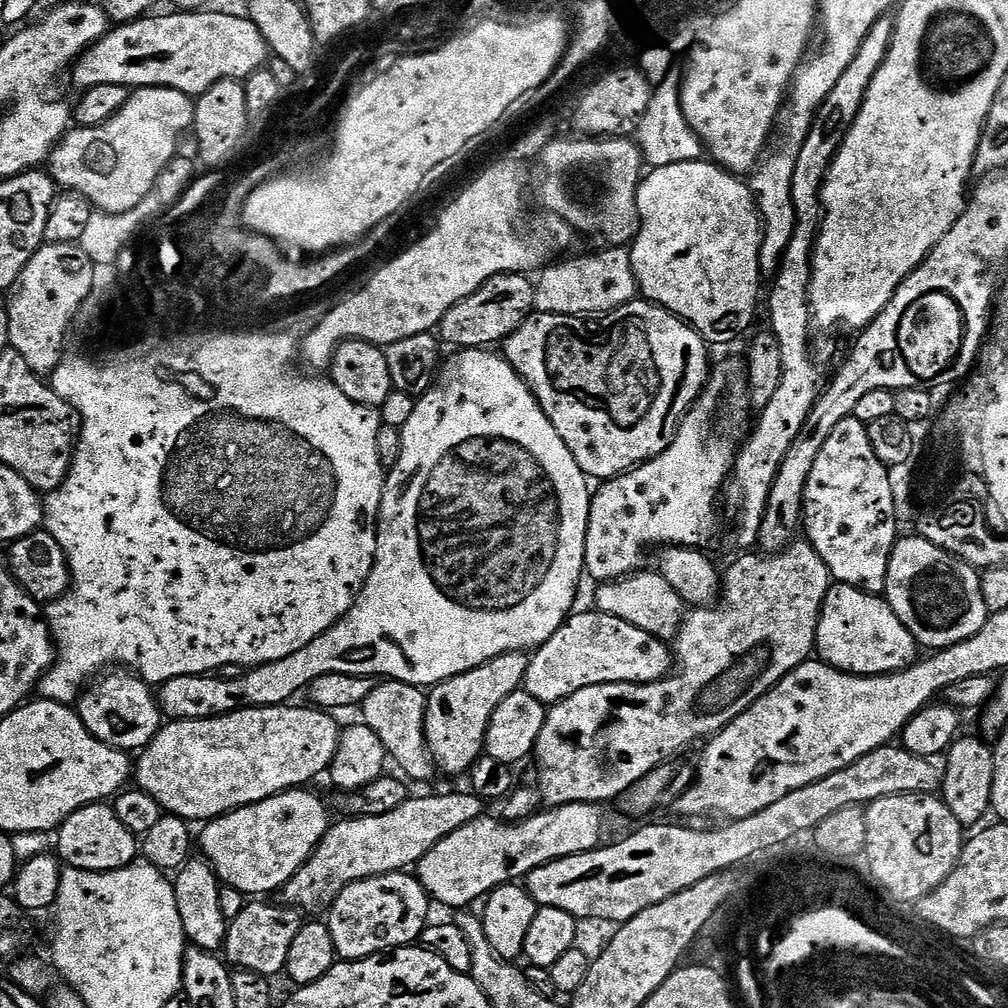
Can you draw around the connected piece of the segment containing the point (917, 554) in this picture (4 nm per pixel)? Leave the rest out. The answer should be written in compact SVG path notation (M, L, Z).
M918 534L897 539L888 559L883 595L902 626L928 650L949 648L982 630L989 611L980 589L980 572Z

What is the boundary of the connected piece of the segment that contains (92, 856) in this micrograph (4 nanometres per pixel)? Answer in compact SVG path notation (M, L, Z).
M101 802L74 810L70 818L63 820L54 836L54 848L57 848L55 851L59 859L67 867L91 872L109 872L124 868L137 859L138 838L133 832L126 830L122 822L118 822L115 807Z

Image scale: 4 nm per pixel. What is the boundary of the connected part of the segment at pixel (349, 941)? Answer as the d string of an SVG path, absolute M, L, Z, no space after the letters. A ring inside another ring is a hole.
M407 871L388 872L384 876L371 876L365 880L354 882L338 894L331 908L326 912L326 923L330 930L330 938L334 938L337 957L341 961L365 960L367 956L379 956L391 952L393 948L406 948L415 945L429 923L428 891L420 885L415 875L407 876Z

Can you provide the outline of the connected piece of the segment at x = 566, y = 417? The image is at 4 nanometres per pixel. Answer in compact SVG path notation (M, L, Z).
M643 298L588 319L536 312L502 344L504 359L536 395L546 418L558 430L558 438L574 454L574 462L578 462L585 476L596 482L613 480L631 468L640 467L674 442L684 415L708 386L708 351L704 337L689 324Z

